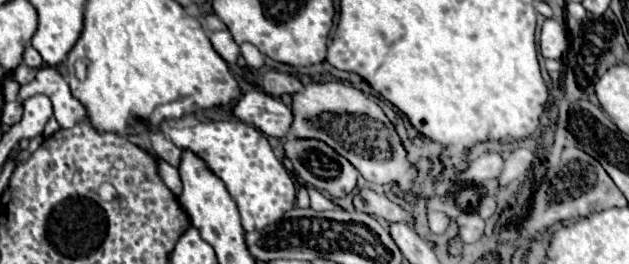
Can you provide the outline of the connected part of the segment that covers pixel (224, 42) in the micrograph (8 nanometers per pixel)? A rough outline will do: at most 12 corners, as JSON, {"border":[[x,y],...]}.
{"border":[[212,32],[214,50],[234,64],[238,58],[238,44],[230,32]]}

